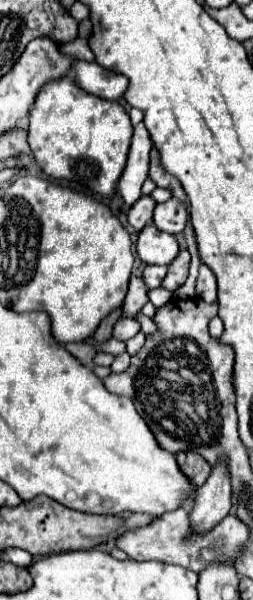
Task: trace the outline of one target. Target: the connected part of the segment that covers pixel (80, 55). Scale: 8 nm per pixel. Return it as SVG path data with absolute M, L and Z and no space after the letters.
M76 38L76 40L60 46L60 50L64 54L70 54L70 56L78 58L78 60L86 60L86 62L92 62L94 60L94 54L92 54L92 50L88 46L88 40L84 40L84 38Z

